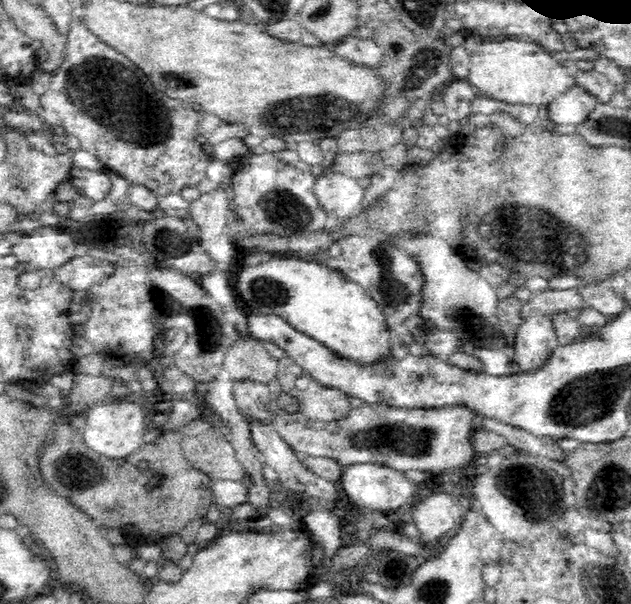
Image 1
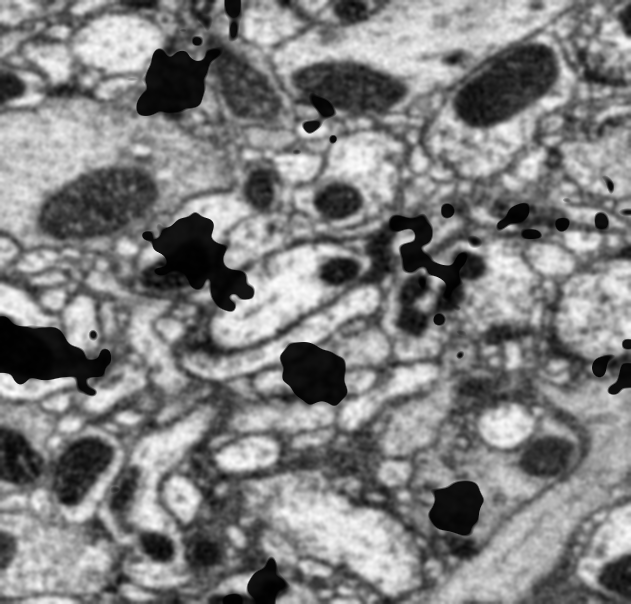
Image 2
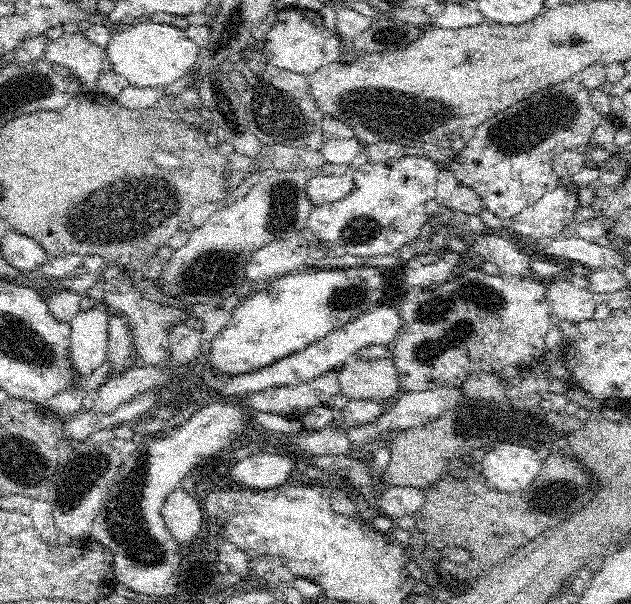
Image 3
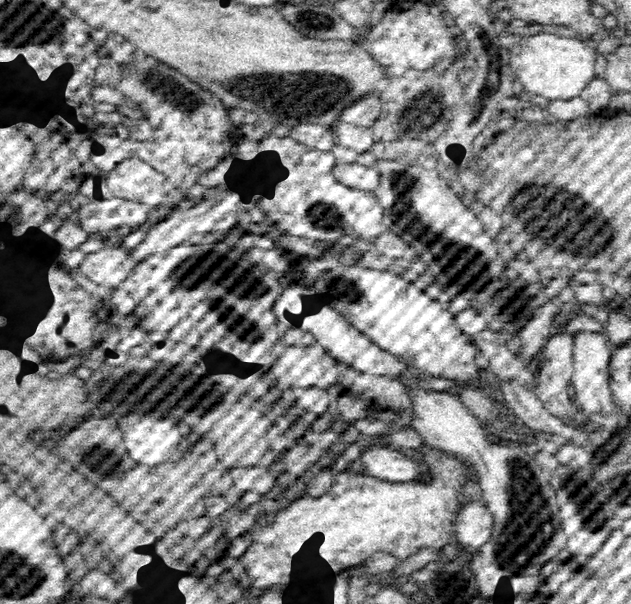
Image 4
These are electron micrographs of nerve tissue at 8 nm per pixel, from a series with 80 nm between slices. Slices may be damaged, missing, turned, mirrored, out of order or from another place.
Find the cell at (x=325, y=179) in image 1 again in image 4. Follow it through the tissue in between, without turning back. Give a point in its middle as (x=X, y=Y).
(x=366, y=179)

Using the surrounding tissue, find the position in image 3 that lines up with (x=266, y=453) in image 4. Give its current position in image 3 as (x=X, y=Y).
(x=396, y=473)

